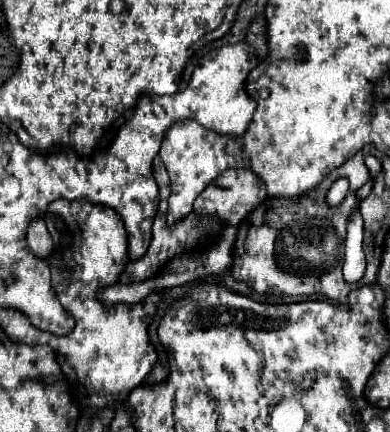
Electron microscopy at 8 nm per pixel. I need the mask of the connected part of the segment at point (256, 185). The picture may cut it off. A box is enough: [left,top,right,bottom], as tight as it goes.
[194,169,266,227]

